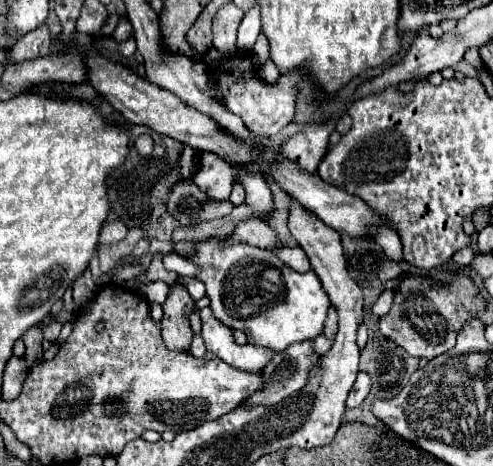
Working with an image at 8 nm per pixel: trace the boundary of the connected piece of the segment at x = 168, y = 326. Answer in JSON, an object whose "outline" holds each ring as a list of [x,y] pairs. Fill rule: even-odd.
{"outline":[[[175,282],[169,290],[169,296],[163,304],[163,320],[161,320],[161,332],[163,342],[169,350],[189,350],[193,332],[189,326],[189,316],[195,310],[195,302],[189,296],[187,288],[179,282]]]}

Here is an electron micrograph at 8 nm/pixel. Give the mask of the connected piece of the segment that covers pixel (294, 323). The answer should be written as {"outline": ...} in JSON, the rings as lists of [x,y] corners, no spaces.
{"outline":[[[215,238],[199,242],[197,256],[191,260],[201,266],[197,278],[205,282],[211,310],[225,326],[245,332],[249,344],[275,352],[323,334],[331,302],[313,270],[299,274],[263,248],[247,244],[221,248],[219,242]]]}

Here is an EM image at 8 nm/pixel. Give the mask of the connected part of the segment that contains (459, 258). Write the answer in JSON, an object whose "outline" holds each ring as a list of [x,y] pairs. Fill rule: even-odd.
{"outline":[[[469,246],[463,248],[463,250],[459,250],[459,252],[451,258],[451,262],[453,262],[457,268],[463,268],[463,266],[471,264],[471,260],[473,260],[473,250],[471,250]]]}

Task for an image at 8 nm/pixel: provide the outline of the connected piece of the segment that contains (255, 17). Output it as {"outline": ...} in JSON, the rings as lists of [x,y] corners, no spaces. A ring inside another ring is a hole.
{"outline":[[[255,2],[253,8],[245,12],[243,22],[239,26],[237,50],[251,50],[259,34],[261,34],[261,10],[259,10],[259,4]]]}

